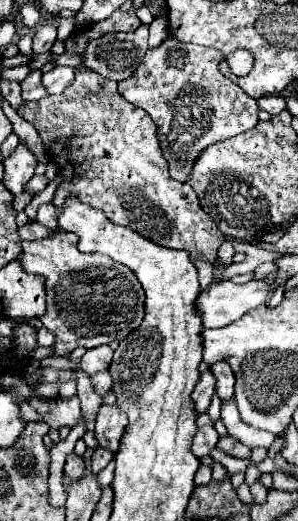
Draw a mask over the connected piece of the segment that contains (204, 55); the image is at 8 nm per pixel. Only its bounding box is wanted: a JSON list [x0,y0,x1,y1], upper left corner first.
[118,37,258,183]

